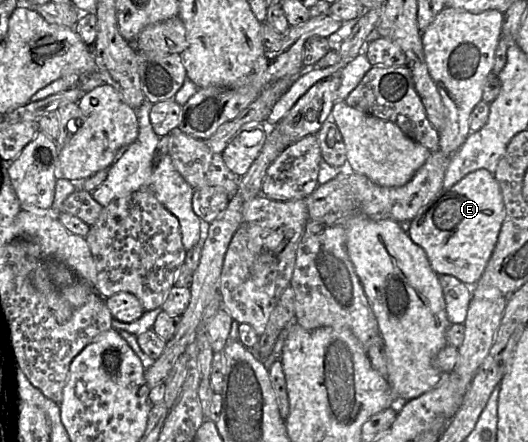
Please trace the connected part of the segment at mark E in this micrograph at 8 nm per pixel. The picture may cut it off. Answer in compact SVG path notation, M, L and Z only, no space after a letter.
M478 169L422 207L411 221L408 235L425 251L435 273L451 275L474 286L493 253L504 218L505 207L497 180L488 170Z

